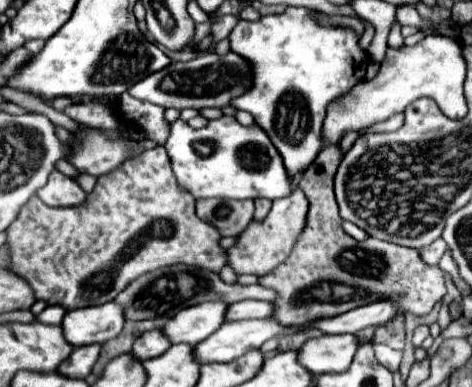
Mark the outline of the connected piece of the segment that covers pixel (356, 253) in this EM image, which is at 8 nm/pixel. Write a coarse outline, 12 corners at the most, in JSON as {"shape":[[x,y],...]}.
{"shape":[[324,146],[288,260],[260,278],[282,326],[378,300],[426,316],[444,272],[418,250],[342,230]]}

